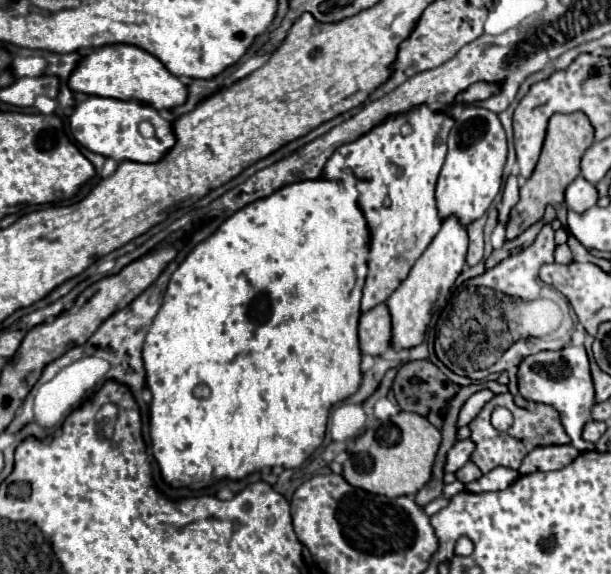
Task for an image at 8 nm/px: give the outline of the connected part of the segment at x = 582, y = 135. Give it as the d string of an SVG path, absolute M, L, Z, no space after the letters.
M584 112L552 114L550 116L548 132L546 132L546 140L544 140L540 160L538 160L538 164L534 168L534 174L520 188L518 214L516 214L516 206L514 206L512 214L510 214L510 222L506 226L508 240L520 236L526 228L536 224L540 220L540 210L544 210L548 204L554 206L554 210L558 214L558 220L566 228L568 208L564 204L564 190L576 176L580 176L580 160L582 160L586 148L590 148L592 144L594 144L594 128L592 128L592 124L590 124L590 120L588 120L588 116Z

